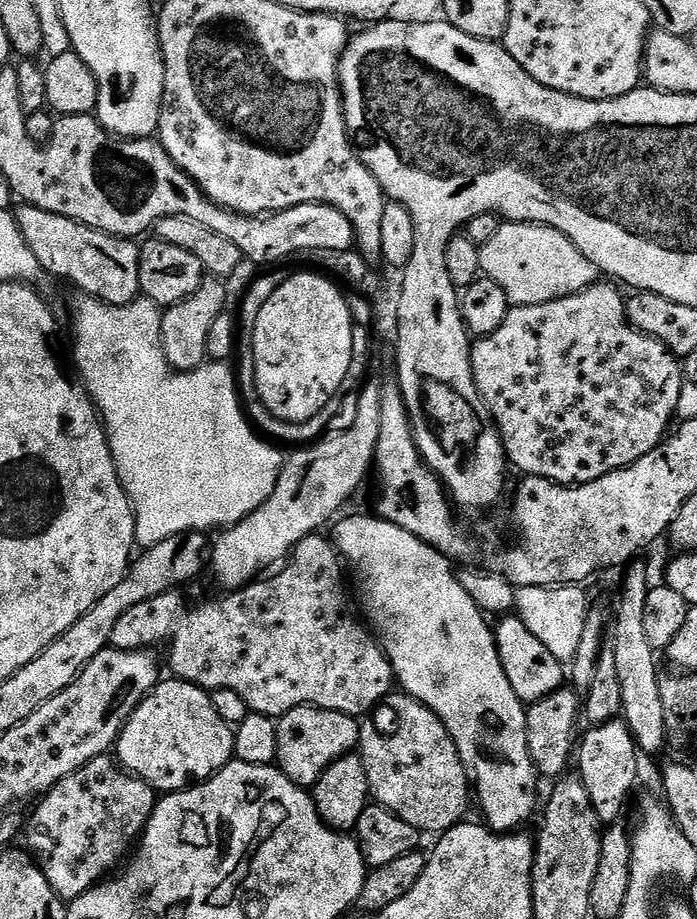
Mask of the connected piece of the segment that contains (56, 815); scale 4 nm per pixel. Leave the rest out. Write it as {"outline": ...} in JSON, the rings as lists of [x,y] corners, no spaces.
{"outline":[[[111,755],[99,756],[86,762],[86,766],[62,778],[50,791],[39,797],[37,804],[40,805],[33,810],[32,817],[26,820],[29,844],[27,847],[43,870],[46,882],[50,882],[50,886],[59,894],[61,900],[77,900],[82,894],[86,894],[86,890],[101,883],[125,863],[126,857],[133,851],[134,845],[150,822],[157,799],[155,788],[139,776],[133,776],[131,772],[121,768]]]}

